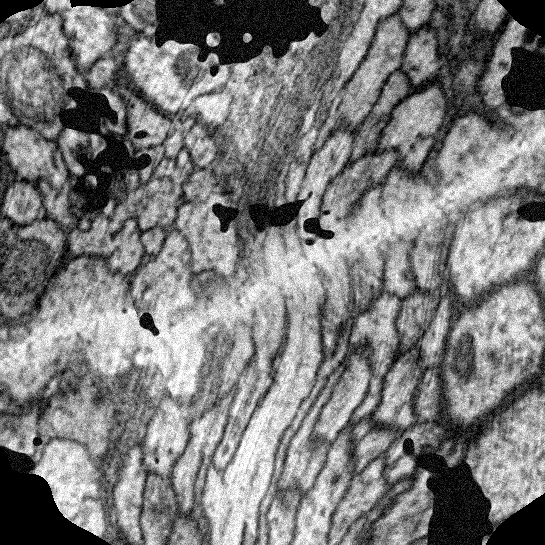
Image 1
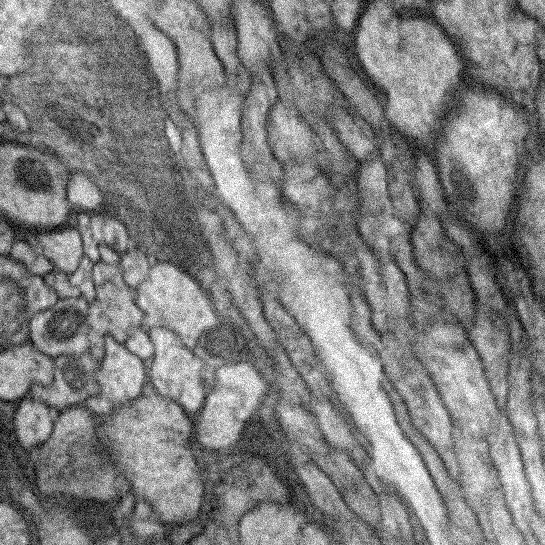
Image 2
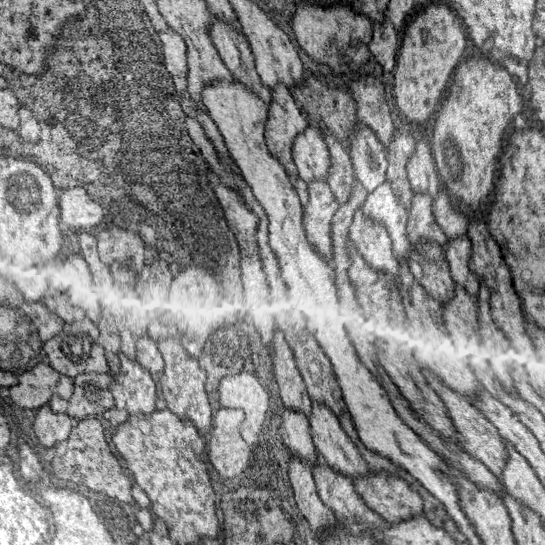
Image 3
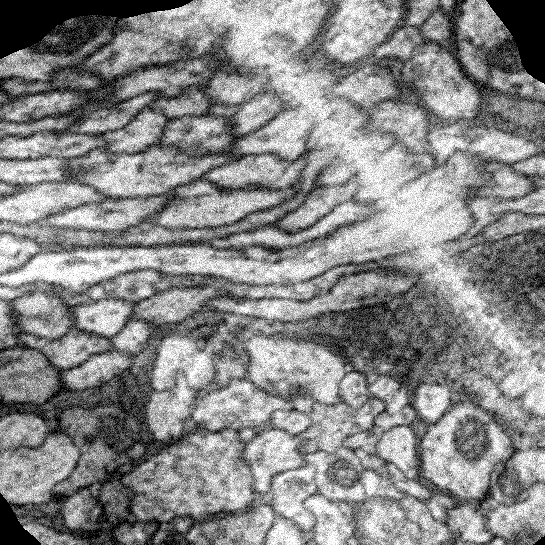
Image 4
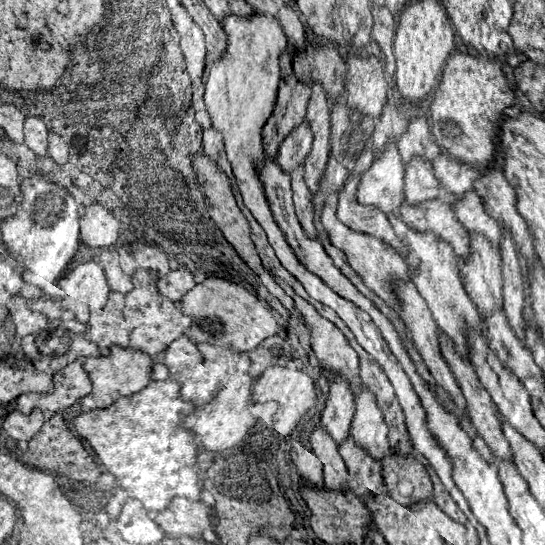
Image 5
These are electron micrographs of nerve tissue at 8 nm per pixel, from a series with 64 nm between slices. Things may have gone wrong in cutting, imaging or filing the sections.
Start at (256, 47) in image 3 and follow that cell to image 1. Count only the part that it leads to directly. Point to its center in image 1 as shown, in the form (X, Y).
(417, 117)

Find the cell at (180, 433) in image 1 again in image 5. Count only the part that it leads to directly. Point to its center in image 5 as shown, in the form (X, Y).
(337, 413)

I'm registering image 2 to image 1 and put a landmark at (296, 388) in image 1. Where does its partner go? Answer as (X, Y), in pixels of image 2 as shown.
(333, 295)

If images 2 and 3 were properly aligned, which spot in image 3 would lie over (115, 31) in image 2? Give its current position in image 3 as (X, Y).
(141, 27)

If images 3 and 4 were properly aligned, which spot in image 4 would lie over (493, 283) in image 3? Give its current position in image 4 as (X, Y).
(138, 88)

